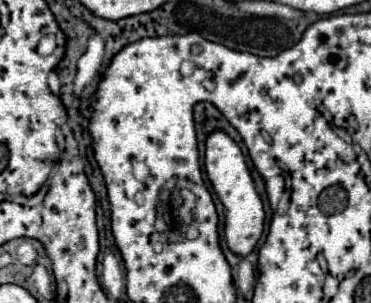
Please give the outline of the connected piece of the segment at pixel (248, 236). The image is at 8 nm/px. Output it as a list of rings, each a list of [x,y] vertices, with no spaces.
[[[213,132],[207,138],[205,170],[207,170],[207,176],[213,184],[213,190],[217,192],[219,200],[227,208],[227,216],[225,216],[227,246],[235,254],[247,256],[255,248],[255,244],[259,242],[259,238],[263,234],[265,210],[263,210],[263,202],[255,190],[255,184],[253,184],[253,178],[251,178],[249,168],[245,164],[245,158],[241,154],[241,148],[225,132]]]

